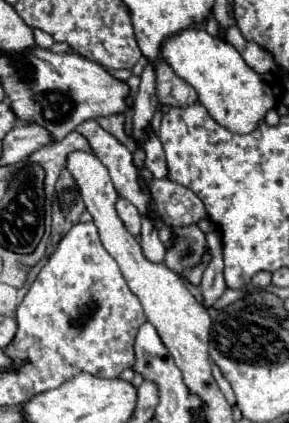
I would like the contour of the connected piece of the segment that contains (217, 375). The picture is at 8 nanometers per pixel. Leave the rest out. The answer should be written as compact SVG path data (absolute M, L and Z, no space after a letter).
M212 364L212 374L214 374L214 380L218 382L218 386L220 386L220 390L222 390L222 394L226 396L226 400L228 400L228 404L230 404L230 406L236 406L236 398L234 398L234 392L232 392L232 388L230 388L230 384L226 382L226 378L222 376L222 372L218 370L218 366L216 366L216 364Z

